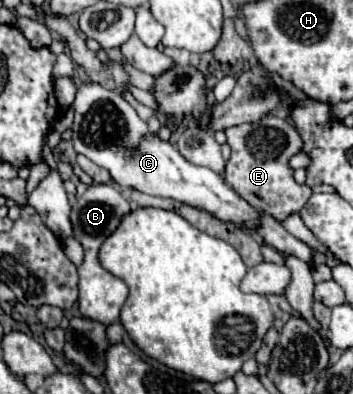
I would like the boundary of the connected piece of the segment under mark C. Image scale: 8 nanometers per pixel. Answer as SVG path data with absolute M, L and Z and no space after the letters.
M86 83L78 87L74 105L78 105L72 123L72 145L76 153L82 153L96 165L108 169L118 185L132 187L148 195L170 197L184 205L208 211L216 219L232 223L240 229L256 231L262 227L260 209L242 199L220 173L208 167L192 165L168 141L162 141L156 133L150 133L146 121L138 117L134 107L124 97L96 83Z

